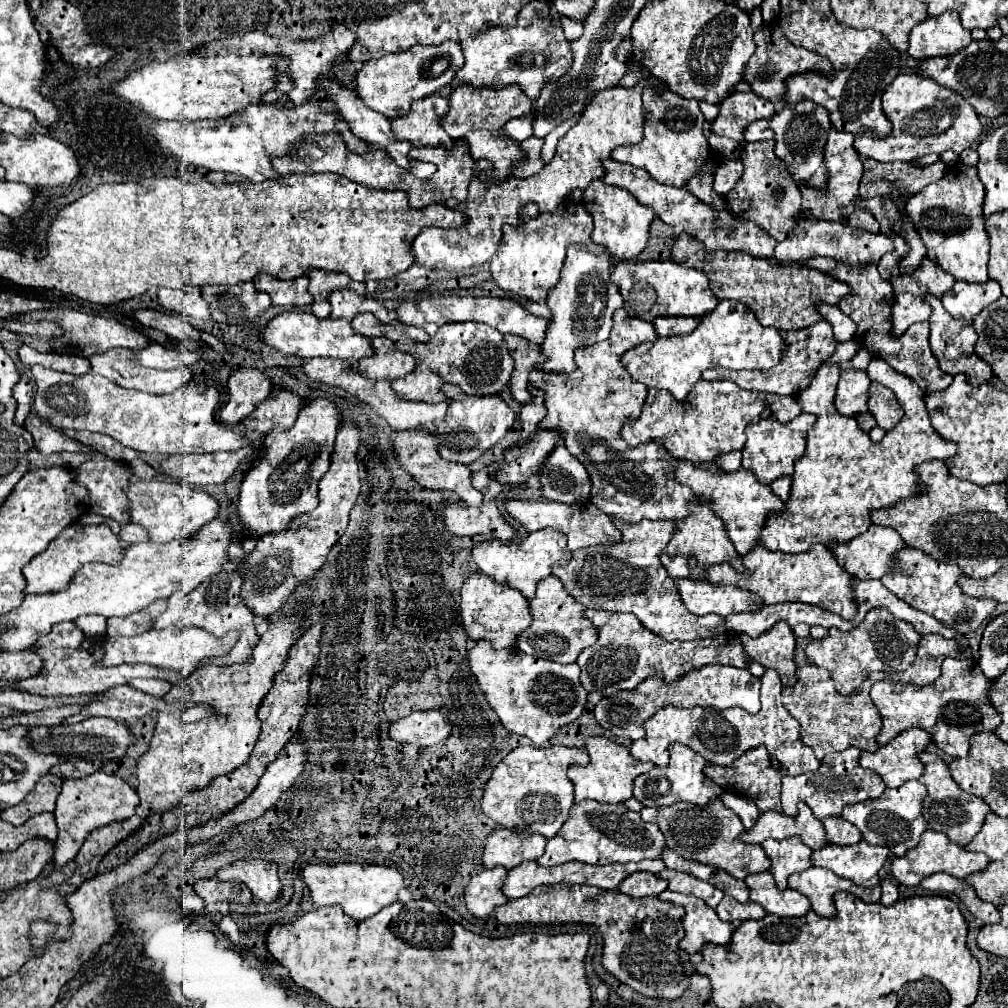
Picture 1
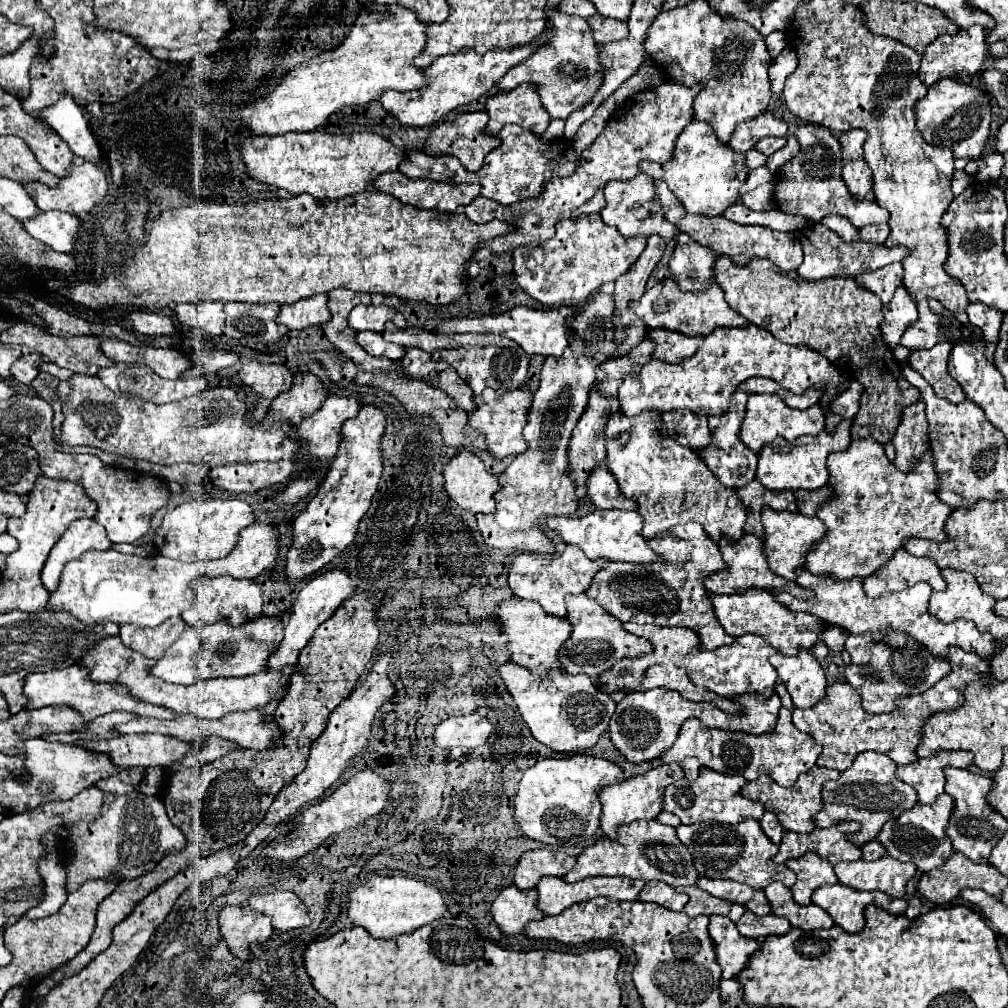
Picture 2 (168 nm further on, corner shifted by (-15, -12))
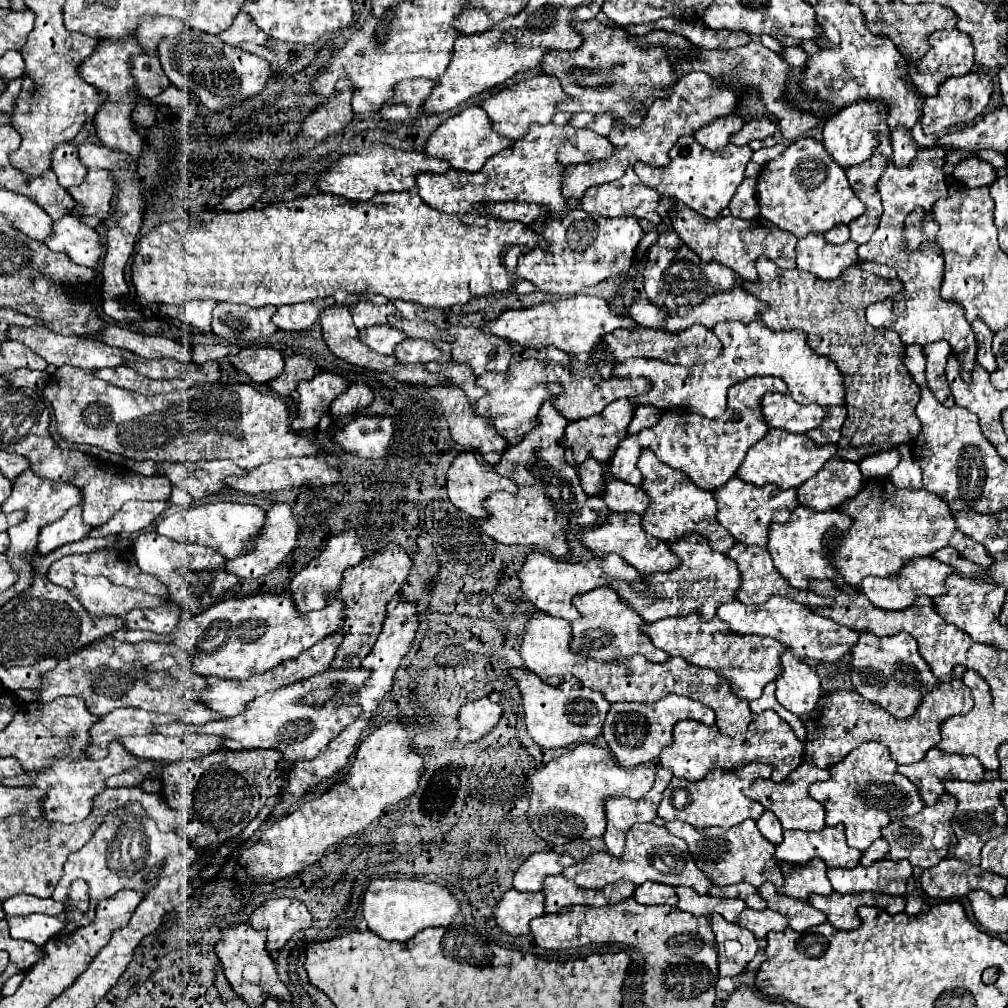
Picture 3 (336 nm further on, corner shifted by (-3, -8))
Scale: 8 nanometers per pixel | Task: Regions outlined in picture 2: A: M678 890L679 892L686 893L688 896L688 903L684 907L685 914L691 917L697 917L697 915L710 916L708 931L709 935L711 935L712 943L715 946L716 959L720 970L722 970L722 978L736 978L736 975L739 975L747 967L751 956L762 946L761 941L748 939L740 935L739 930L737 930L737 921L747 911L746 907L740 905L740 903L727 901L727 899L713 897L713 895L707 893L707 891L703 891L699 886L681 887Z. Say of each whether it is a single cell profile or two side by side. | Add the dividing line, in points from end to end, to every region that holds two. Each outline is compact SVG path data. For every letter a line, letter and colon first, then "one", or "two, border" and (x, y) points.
A: two, border (710, 916), (712, 914), (723, 914), (736, 923)

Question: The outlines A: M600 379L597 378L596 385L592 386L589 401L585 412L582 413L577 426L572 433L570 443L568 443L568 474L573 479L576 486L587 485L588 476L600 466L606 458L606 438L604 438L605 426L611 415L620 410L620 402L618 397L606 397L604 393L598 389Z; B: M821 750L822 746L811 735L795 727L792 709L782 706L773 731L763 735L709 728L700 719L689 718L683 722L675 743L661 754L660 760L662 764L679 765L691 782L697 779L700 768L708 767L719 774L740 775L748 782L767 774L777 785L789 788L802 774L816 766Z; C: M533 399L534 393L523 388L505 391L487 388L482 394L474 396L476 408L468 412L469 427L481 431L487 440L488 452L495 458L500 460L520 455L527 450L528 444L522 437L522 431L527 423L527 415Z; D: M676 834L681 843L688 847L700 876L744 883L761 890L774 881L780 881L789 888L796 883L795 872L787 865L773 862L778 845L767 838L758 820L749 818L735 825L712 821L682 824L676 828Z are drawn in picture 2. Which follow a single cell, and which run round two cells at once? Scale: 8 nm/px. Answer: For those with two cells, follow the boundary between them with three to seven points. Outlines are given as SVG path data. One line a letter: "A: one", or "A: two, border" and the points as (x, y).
A: one
B: one
C: one
D: one

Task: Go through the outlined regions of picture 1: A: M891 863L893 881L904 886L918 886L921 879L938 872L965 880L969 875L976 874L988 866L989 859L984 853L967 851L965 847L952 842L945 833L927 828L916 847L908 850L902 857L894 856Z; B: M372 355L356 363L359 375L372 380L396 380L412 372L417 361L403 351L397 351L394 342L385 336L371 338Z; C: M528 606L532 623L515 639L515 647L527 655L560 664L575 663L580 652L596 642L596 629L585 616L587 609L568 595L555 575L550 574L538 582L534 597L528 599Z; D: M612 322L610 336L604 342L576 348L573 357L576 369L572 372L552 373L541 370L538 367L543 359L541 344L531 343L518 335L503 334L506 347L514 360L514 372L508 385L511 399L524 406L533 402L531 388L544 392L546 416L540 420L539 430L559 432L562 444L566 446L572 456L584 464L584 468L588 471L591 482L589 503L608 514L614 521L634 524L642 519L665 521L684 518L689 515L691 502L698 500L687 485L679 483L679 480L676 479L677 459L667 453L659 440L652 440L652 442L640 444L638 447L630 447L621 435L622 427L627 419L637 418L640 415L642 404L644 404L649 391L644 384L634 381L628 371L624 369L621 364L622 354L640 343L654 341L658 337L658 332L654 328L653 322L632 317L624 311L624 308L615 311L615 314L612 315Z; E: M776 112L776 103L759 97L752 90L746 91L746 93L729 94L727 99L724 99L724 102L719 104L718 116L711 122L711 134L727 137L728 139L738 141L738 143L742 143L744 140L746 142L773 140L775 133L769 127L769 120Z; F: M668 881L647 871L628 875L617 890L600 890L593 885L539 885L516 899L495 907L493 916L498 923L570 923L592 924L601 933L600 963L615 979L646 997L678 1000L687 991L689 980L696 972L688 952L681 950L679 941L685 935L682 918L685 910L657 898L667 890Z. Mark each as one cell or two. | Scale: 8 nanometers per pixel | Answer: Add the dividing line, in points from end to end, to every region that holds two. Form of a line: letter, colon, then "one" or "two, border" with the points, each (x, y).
A: one
B: one
C: one
D: one
E: two, border (768, 120), (755, 120), (743, 132), (744, 139)
F: two, border (617, 890), (633, 897), (656, 896)

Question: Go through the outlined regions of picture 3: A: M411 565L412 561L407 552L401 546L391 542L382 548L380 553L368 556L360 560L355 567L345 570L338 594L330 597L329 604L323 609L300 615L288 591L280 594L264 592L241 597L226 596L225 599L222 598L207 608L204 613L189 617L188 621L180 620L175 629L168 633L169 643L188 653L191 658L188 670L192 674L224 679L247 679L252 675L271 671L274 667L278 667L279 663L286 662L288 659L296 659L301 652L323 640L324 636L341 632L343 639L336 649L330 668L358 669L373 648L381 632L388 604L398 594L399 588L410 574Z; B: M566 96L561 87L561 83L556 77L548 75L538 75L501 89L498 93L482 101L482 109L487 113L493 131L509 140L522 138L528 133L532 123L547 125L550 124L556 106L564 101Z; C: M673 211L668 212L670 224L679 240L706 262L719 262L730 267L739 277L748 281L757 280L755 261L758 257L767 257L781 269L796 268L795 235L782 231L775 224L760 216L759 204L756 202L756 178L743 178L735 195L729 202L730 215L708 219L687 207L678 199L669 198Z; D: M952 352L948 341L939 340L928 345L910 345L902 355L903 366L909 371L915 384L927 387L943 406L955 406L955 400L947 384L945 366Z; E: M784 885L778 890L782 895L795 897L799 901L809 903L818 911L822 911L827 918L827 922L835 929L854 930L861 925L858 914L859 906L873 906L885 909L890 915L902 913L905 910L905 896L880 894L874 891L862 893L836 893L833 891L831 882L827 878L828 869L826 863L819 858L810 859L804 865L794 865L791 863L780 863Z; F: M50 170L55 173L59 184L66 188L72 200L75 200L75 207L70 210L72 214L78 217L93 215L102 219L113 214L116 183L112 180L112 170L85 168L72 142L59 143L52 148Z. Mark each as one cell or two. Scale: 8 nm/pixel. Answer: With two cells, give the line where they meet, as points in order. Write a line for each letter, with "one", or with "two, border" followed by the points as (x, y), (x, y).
A: two, border (337, 595), (343, 605), (343, 618), (336, 628), (337, 631)
B: one
C: two, border (730, 215), (748, 219), (759, 216)
D: two, border (922, 346), (925, 366), (926, 386)
E: two, border (833, 891), (829, 894), (814, 892), (807, 901)
F: two, border (87, 168), (79, 184), (66, 188)

